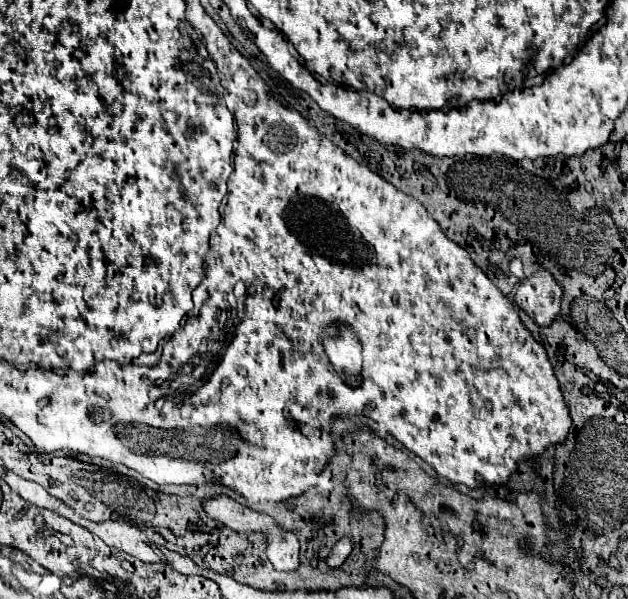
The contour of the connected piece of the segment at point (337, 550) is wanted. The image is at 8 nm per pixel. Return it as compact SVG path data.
M343 537L334 545L326 558L326 563L331 568L338 568L347 560L349 554L351 554L351 542L349 542L348 537Z

